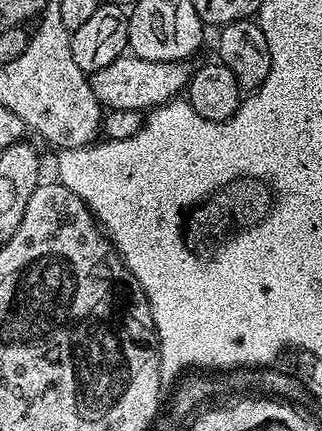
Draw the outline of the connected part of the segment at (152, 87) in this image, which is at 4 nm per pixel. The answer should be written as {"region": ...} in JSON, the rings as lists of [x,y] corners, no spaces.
{"region":[[[132,55],[116,57],[110,65],[89,77],[89,85],[98,101],[106,110],[139,109],[152,111],[158,105],[166,105],[178,95],[186,92],[191,69],[183,61],[152,61]]]}

